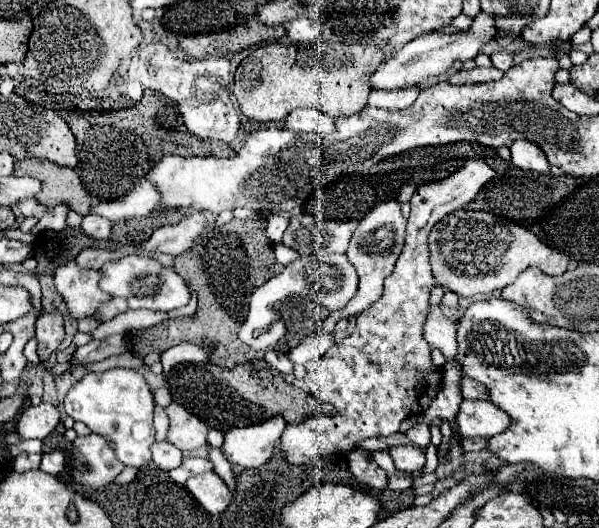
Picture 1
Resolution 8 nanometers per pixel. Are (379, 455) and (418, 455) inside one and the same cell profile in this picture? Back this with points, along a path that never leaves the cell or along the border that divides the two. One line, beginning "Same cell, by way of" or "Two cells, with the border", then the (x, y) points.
Two cells, with the border (388, 451), (389, 455), (392, 457), (394, 466), (400, 471), (400, 474)

